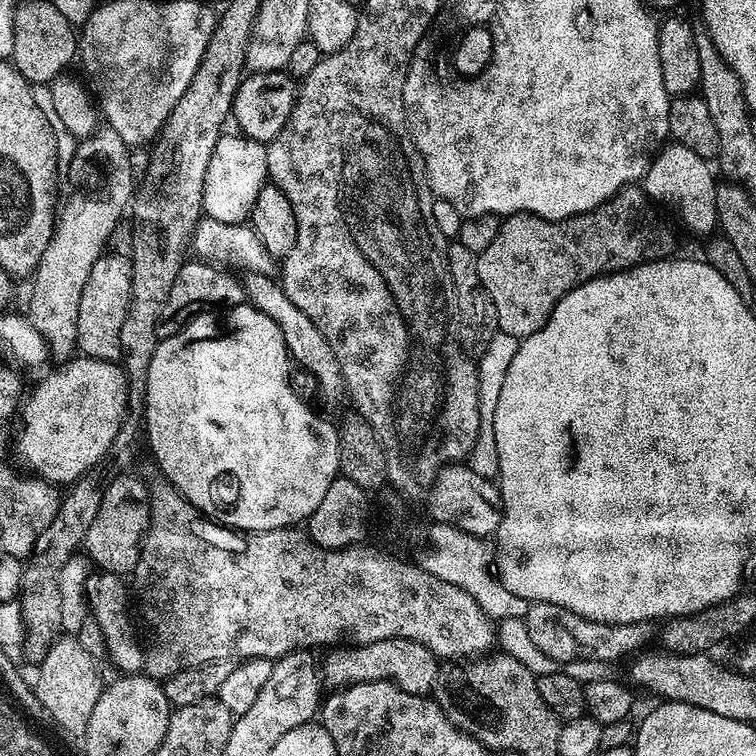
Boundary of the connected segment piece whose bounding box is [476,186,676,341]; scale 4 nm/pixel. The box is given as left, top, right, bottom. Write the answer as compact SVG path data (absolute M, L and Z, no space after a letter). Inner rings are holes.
M640 186L619 188L604 204L594 210L571 216L565 220L547 220L532 212L515 212L500 221L498 238L477 255L478 278L494 302L501 332L513 335L519 341L542 330L558 302L570 290L610 272L621 272L639 264L649 264L673 255L676 240L664 220L656 216L657 205L648 199L648 193Z

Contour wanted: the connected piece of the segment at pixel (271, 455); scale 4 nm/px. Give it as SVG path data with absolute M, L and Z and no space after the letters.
M247 302L225 308L222 314L204 312L194 317L178 334L163 337L154 350L154 358L150 358L142 407L152 456L156 459L157 466L164 471L163 479L174 485L199 512L217 524L226 524L241 532L261 532L303 525L314 514L314 510L322 506L326 490L330 490L330 482L336 480L340 471L340 433L337 425L323 420L318 413L308 409L307 402L292 389L292 372L288 369L288 364L290 365L288 347L282 338L282 330L278 330L278 322L274 322L274 318L266 318L262 310Z

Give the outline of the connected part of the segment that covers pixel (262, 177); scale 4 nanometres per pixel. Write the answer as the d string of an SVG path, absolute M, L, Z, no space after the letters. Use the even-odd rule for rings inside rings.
M225 134L220 137L210 166L206 166L203 215L210 220L243 224L252 215L252 207L264 185L269 183L266 166L267 147L243 134Z

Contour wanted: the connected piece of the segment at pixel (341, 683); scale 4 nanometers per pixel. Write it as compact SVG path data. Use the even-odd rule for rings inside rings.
M395 636L389 640L379 640L369 644L356 644L352 649L340 646L324 660L322 664L322 680L329 689L344 690L354 684L390 680L396 687L415 696L428 696L436 681L438 658L426 647L413 640L403 640Z

